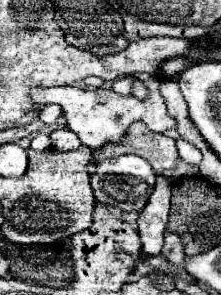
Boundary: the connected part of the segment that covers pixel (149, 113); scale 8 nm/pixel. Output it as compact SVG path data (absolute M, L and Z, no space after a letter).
M135 73L136 78L144 83L148 88L148 96L144 100L136 98L136 96L122 96L116 94L110 88L96 88L96 90L80 90L80 88L70 88L70 86L32 86L30 88L30 100L40 104L60 104L66 120L70 120L70 126L66 126L68 130L72 130L82 144L86 144L88 148L96 150L100 148L106 140L108 142L118 142L124 138L124 130L132 124L132 122L144 122L146 126L155 133L164 134L167 130L177 128L176 120L168 114L164 98L158 90L158 78L154 74Z

